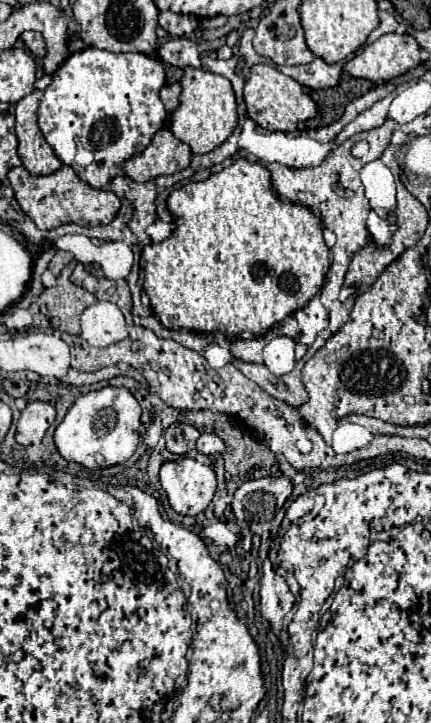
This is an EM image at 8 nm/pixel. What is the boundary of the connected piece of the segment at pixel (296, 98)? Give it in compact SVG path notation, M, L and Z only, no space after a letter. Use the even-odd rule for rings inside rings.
M254 65L250 69L250 77L244 87L244 99L248 117L268 131L294 131L300 121L312 119L318 113L314 99L304 91L304 87L270 65Z

